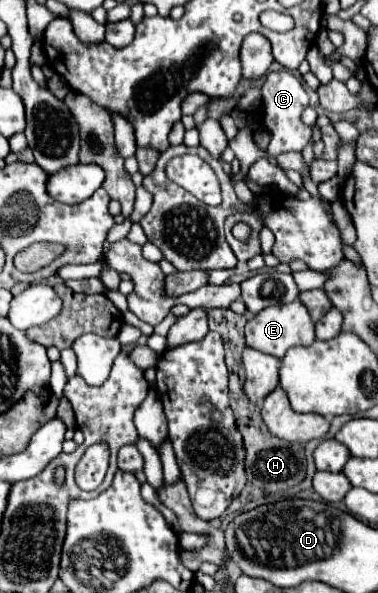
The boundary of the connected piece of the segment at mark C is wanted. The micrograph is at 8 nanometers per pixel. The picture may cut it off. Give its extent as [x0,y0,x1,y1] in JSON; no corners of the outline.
[259,70,312,156]

